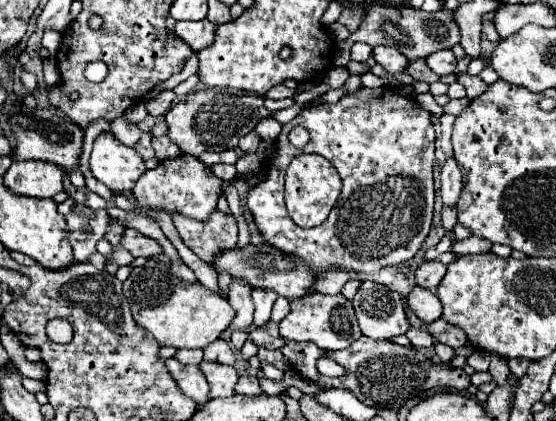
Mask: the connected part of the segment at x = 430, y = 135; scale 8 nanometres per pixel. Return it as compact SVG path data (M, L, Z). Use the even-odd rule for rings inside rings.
M388 86L382 88L360 88L354 94L344 96L336 104L306 106L292 122L284 124L282 134L276 140L276 156L268 162L268 178L254 186L246 196L246 206L252 210L262 238L282 252L302 256L312 270L318 274L332 266L342 266L354 272L374 274L384 266L394 266L410 260L426 240L432 226L435 188L433 169L435 157L436 132L430 112L420 108L416 102L392 92ZM294 126L302 126L310 132L310 142L304 148L294 148L288 142L288 132ZM300 152L320 154L328 158L338 170L344 188L340 194L340 210L332 210L324 224L316 228L300 228L288 216L284 204L284 176L292 158Z

